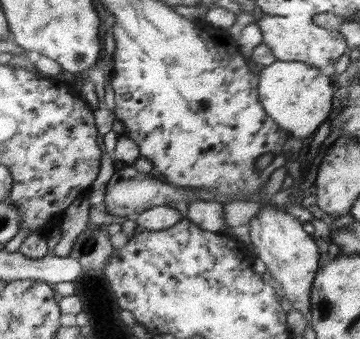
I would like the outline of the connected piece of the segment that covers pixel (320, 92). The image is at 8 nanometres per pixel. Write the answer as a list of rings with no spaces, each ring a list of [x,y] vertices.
[[[276,60],[265,66],[258,78],[258,96],[266,114],[280,127],[289,130],[294,138],[306,140],[332,112],[335,78],[321,74],[317,66],[300,61]]]

